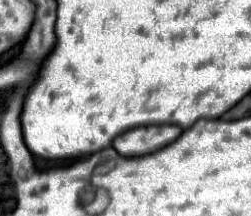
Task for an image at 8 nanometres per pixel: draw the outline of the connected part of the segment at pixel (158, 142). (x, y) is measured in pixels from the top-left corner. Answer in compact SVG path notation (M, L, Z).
M145 125L145 127L135 127L131 131L125 131L123 135L119 135L113 141L113 147L125 155L125 157L133 157L133 155L147 155L153 153L169 143L173 143L173 139L177 139L177 135L181 135L181 127L177 125Z

